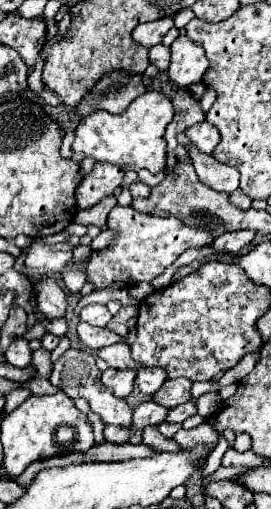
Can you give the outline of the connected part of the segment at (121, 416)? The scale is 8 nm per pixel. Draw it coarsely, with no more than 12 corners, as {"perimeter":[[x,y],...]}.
{"perimeter":[[65,351],[51,385],[89,403],[105,423],[131,429],[131,409],[99,379],[95,357]]}

